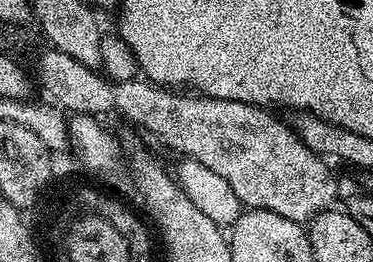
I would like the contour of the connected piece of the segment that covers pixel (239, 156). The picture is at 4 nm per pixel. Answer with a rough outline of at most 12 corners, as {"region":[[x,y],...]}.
{"region":[[115,85],[117,115],[222,176],[307,224],[329,163],[271,109]]}

